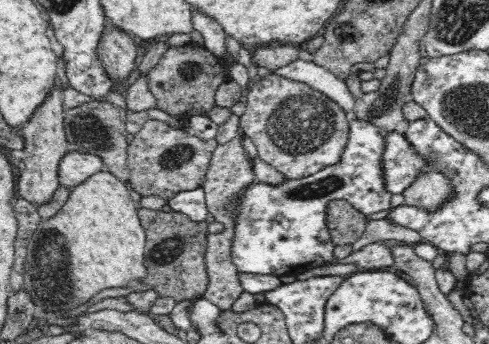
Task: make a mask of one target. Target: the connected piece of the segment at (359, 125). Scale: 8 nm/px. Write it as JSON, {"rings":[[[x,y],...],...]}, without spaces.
{"rings":[[[350,119],[349,138],[340,161],[334,165],[328,165],[320,171],[316,171],[302,179],[290,179],[284,177],[282,183],[262,183],[255,180],[246,185],[246,189],[236,195],[235,208],[228,208],[232,212],[235,221],[234,239],[230,245],[232,264],[242,273],[253,273],[260,276],[265,275],[298,275],[312,267],[328,265],[336,258],[332,257],[332,249],[335,245],[330,240],[326,221],[326,211],[329,201],[346,200],[366,217],[384,209],[390,209],[390,197],[392,194],[384,188],[382,178],[382,151],[384,151],[384,135],[372,124],[372,122]]]}

